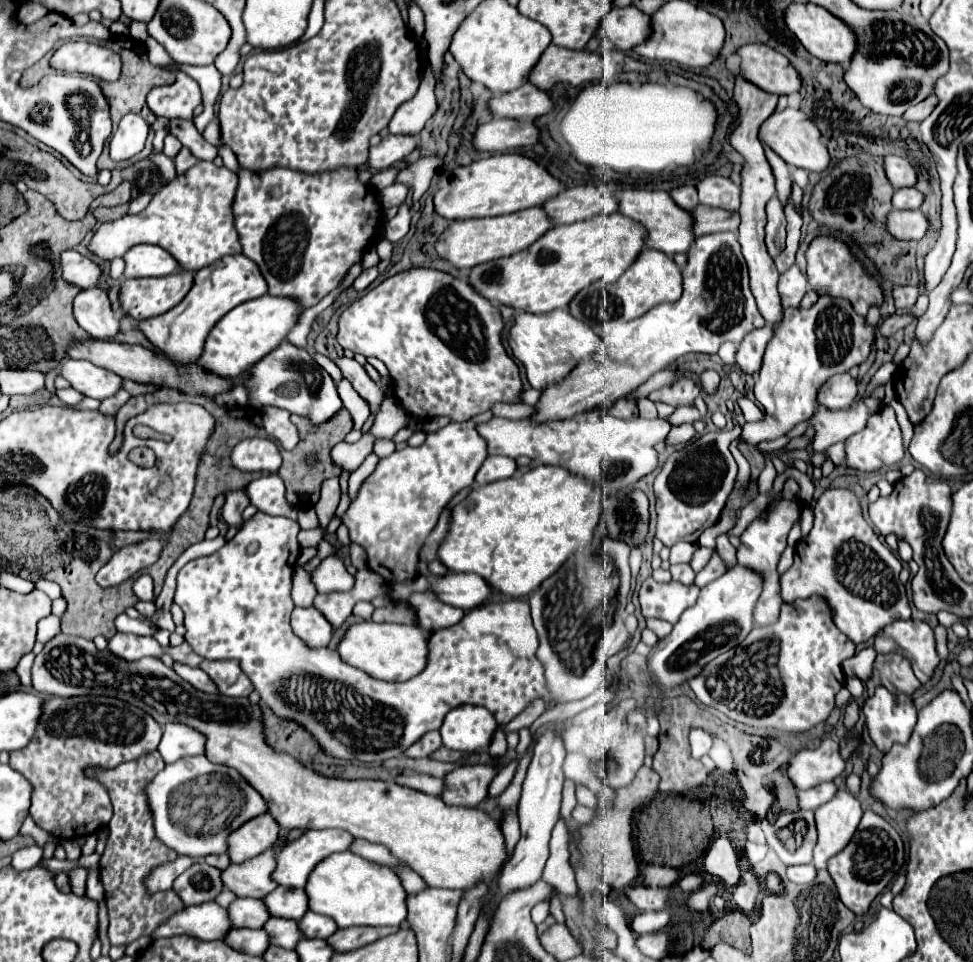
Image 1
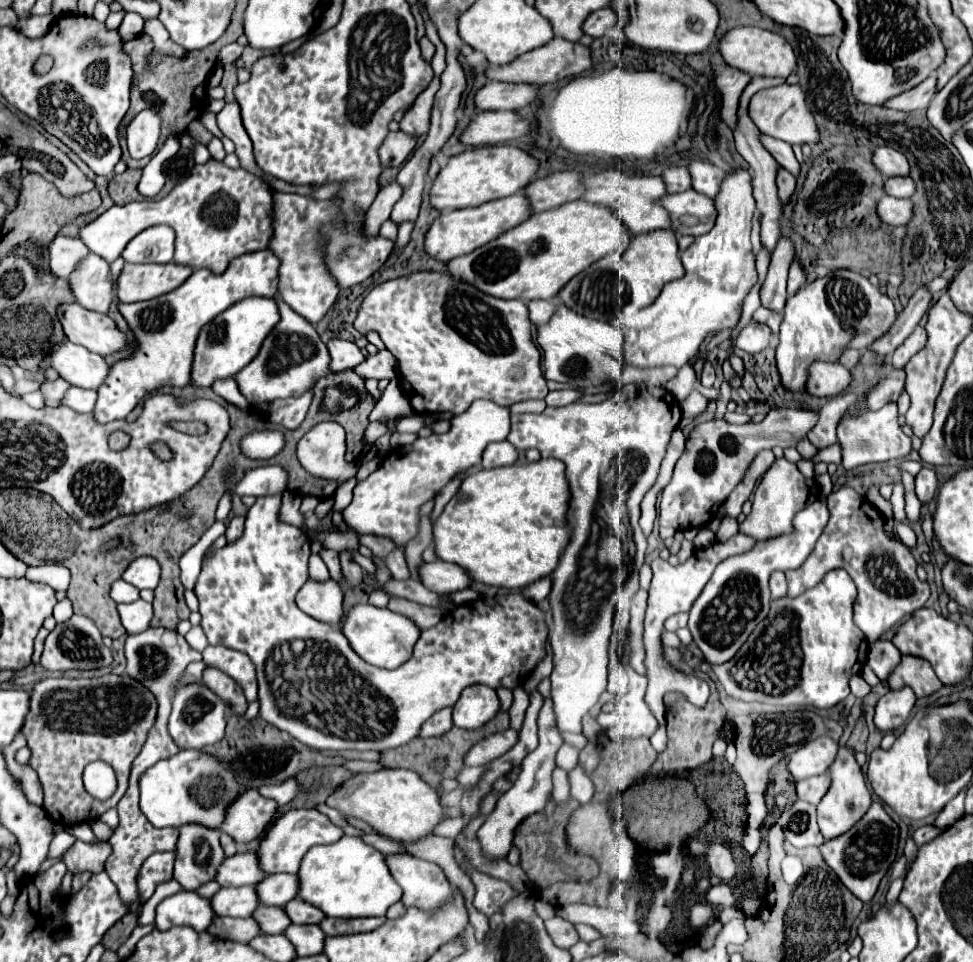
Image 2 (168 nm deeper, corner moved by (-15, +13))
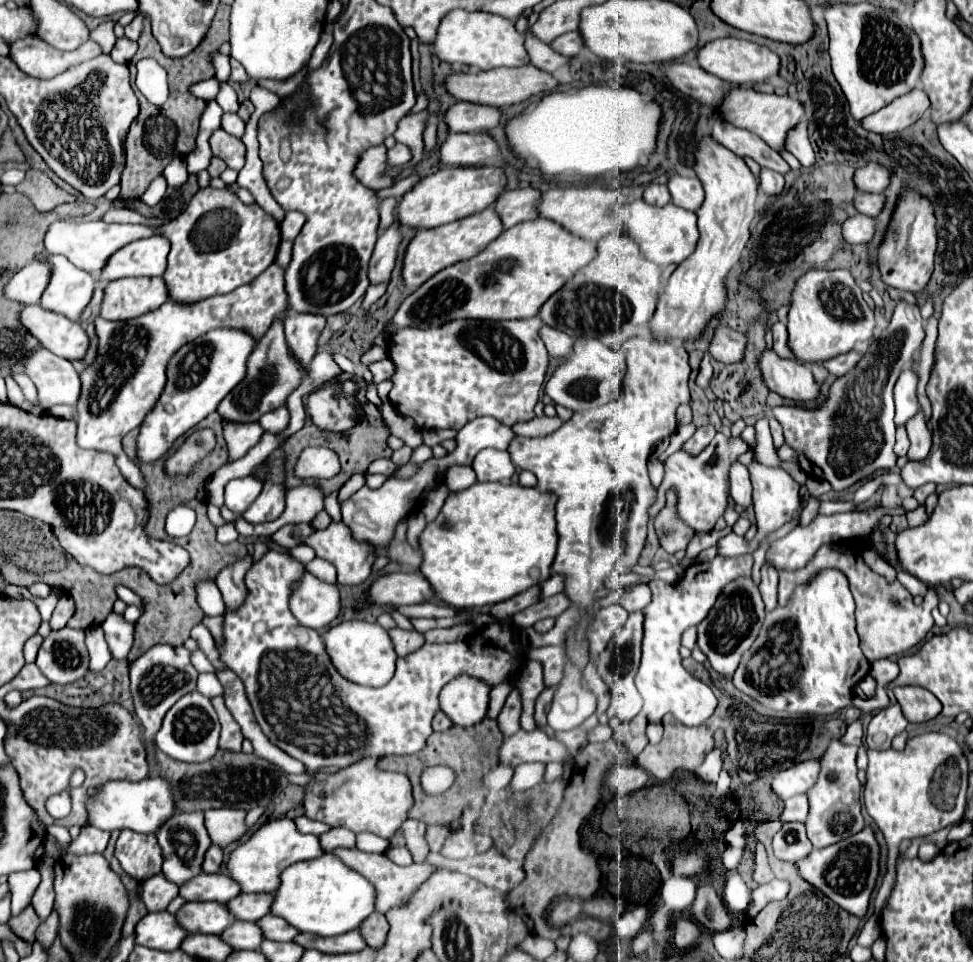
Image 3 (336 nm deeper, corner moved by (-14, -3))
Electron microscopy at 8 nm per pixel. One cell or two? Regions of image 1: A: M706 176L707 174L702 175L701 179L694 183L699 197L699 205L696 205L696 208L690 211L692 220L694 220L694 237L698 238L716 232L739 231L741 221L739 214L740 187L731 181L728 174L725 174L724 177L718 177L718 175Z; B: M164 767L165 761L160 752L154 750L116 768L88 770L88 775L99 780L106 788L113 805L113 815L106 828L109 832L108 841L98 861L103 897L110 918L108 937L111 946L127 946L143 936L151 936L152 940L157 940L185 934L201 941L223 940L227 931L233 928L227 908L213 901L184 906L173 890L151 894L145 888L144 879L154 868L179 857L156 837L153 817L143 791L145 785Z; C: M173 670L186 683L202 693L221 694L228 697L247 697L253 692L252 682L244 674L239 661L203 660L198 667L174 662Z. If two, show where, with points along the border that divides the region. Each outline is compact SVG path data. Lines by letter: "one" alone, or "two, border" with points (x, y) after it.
A: two, border (699, 205), (706, 204), (738, 212)
B: two, border (184, 907), (173, 912), (151, 935)
C: two, border (197, 667), (201, 668), (210, 677), (219, 693)

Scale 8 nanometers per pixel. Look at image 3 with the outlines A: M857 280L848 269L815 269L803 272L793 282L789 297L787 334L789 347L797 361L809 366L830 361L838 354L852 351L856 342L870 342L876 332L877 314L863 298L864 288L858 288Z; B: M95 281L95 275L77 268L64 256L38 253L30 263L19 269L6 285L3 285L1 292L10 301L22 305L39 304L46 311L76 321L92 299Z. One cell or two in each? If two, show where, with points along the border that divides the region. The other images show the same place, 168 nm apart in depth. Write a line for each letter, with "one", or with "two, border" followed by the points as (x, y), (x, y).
A: one
B: two, border (32, 260), (40, 260), (49, 268), (49, 277), (39, 303)

